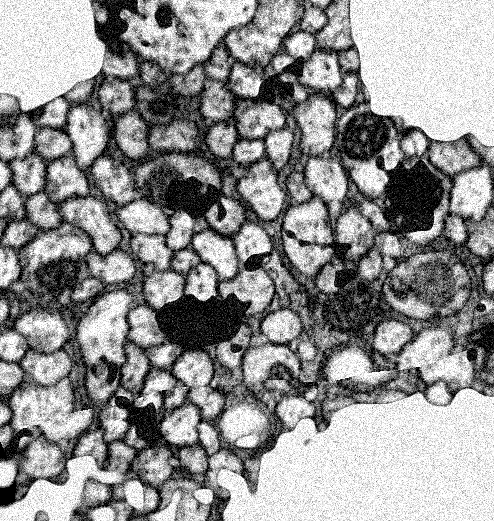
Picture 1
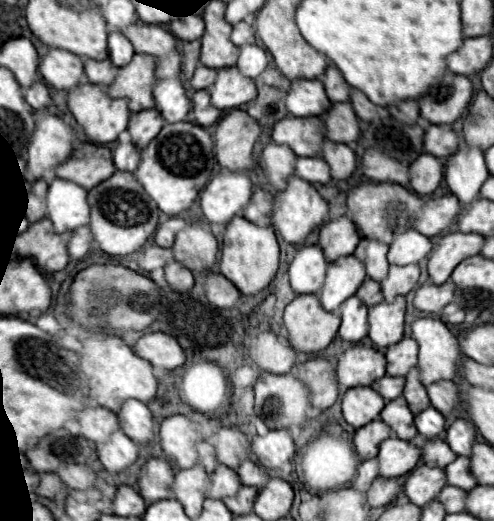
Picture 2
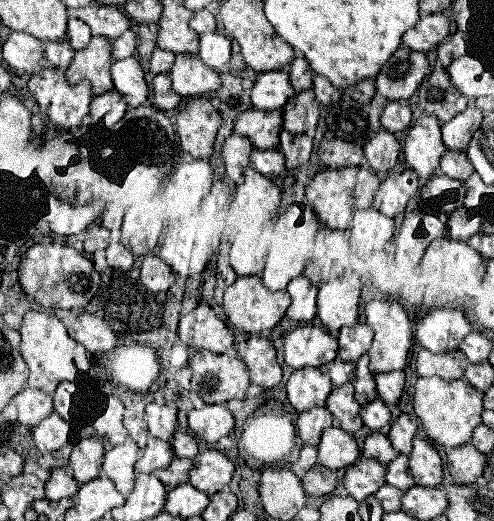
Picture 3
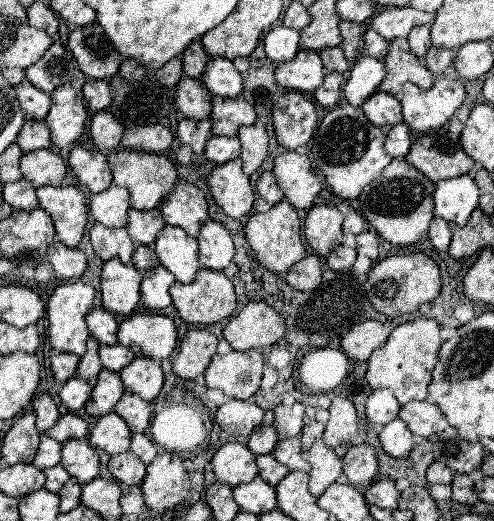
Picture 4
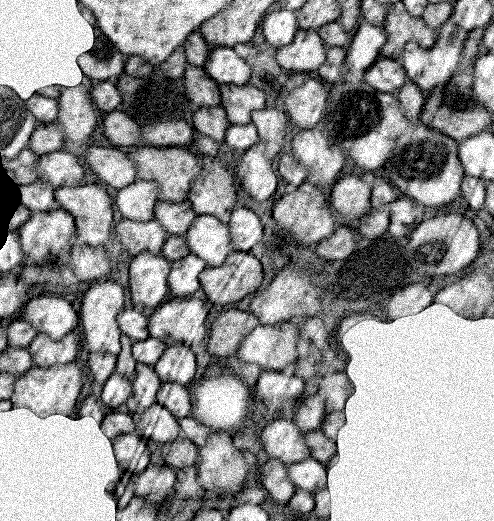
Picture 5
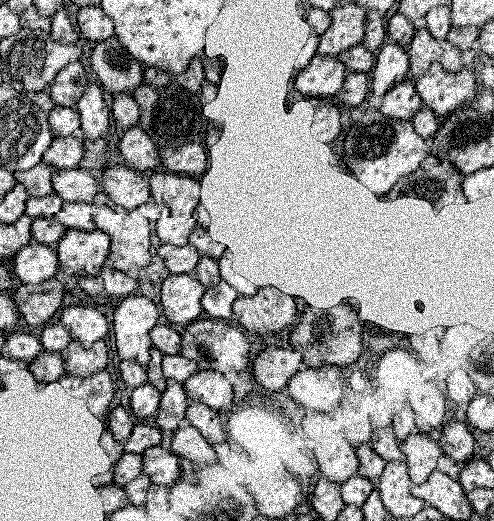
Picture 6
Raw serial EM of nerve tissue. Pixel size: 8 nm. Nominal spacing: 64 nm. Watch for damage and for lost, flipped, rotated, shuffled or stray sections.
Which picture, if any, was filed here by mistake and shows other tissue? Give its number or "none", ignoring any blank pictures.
none

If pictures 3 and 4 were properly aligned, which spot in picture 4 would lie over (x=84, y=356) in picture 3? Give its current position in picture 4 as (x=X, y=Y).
(x=368, y=363)

